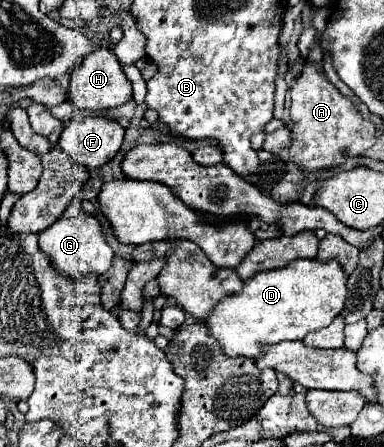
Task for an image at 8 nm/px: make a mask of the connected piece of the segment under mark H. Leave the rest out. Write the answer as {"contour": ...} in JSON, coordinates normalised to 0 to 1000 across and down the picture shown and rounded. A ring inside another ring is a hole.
{"contour":[[[253,107],[247,116],[227,121],[216,139],[182,163],[177,217],[206,246],[273,246],[305,242],[341,224],[341,183],[326,170],[305,125],[284,107]]]}

